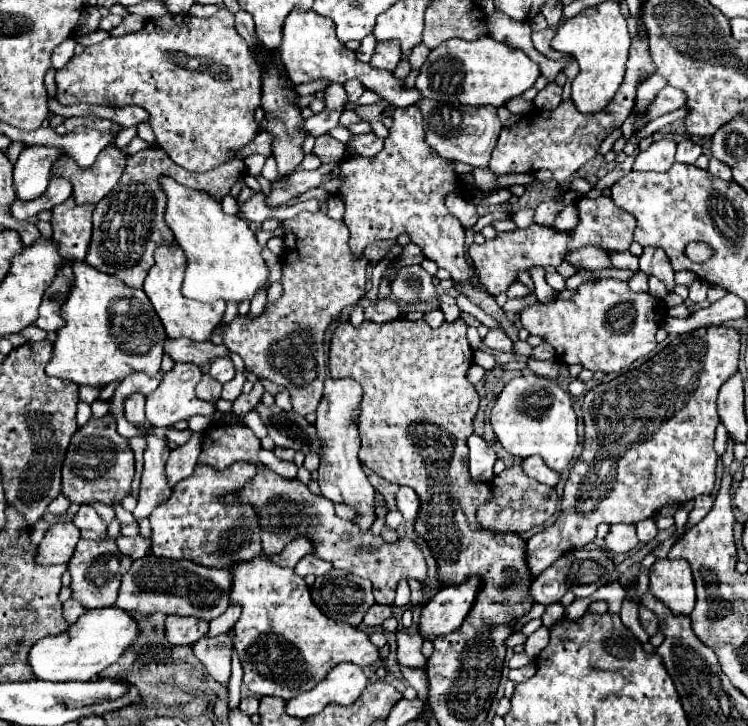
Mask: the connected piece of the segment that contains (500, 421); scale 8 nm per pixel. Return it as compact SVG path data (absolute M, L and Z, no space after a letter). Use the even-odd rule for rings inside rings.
M535 374L513 378L497 396L489 422L497 440L509 454L521 458L523 454L539 454L555 472L563 472L571 466L575 448L579 444L577 414L569 394L561 390L555 380L547 380Z

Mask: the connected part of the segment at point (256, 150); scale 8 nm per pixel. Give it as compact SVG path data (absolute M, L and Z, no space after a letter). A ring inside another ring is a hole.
M259 132L257 140L253 140L253 144L249 144L249 148L245 148L245 152L241 152L241 158L249 156L249 154L271 156L273 154L273 136L269 132Z

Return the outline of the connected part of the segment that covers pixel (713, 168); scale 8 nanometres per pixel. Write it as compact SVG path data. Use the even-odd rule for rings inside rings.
M711 158L709 160L709 172L721 180L731 180L731 168L723 162L719 162L717 158Z

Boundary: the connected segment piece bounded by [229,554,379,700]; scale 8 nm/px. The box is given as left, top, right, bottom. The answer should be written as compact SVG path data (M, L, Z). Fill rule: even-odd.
M255 556L245 562L237 562L229 568L231 574L231 590L229 602L241 606L241 616L233 624L233 646L243 666L243 684L255 696L279 696L283 700L291 700L303 692L313 690L333 666L341 662L353 662L357 666L371 666L377 662L379 652L371 644L367 632L353 628L351 624L339 624L329 620L311 600L311 590L307 582L297 576L291 568L281 568L271 562L267 556Z

